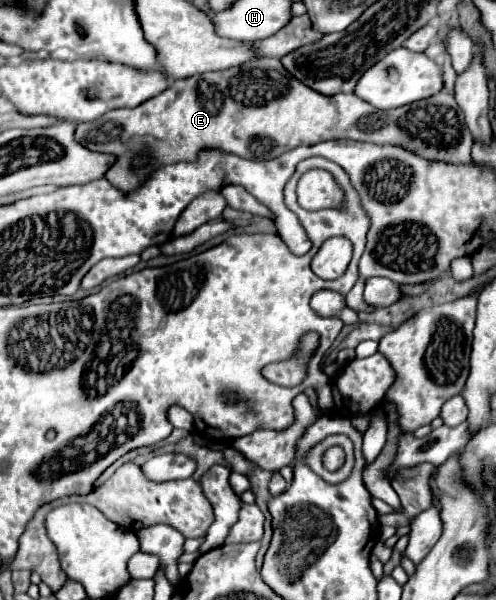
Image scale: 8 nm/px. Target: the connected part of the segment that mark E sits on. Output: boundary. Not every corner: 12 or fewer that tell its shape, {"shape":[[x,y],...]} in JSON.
{"shape":[[263,58],[79,122],[87,150],[265,162],[335,138],[471,160],[417,106],[323,96]]}

